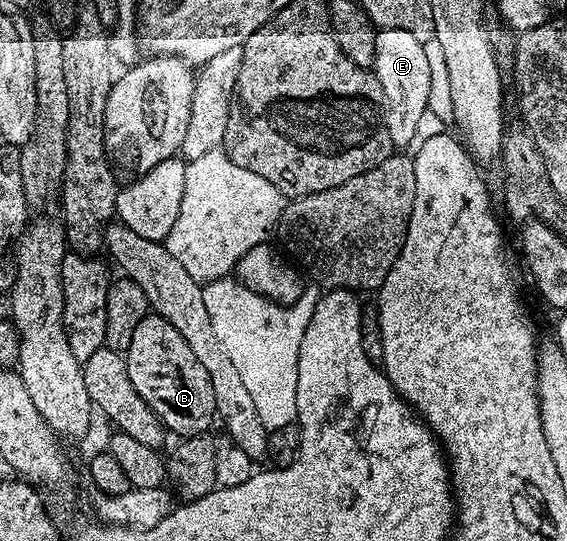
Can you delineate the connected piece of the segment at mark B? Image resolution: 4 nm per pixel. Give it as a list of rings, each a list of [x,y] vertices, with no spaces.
[[[150,314],[138,322],[126,359],[134,390],[138,390],[142,402],[158,414],[169,433],[177,432],[177,437],[187,438],[205,435],[211,429],[208,427],[217,419],[217,414],[210,374],[206,374],[206,366],[194,358],[194,350],[186,346],[186,338],[182,338],[166,318]]]

